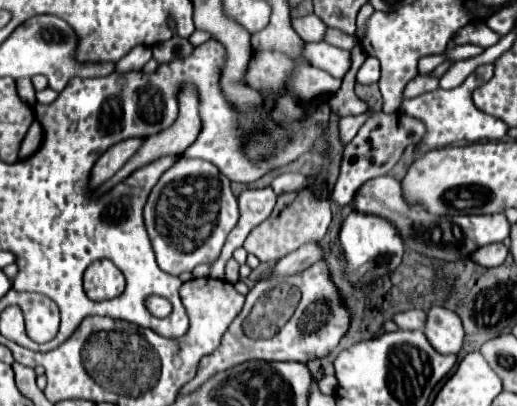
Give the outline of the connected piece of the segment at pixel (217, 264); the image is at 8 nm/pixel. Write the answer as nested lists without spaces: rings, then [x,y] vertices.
[[[273,188],[245,190],[239,196],[239,212],[241,212],[241,218],[235,224],[235,228],[229,232],[221,256],[211,264],[211,274],[209,274],[211,278],[223,278],[225,264],[231,258],[233,250],[239,248],[245,242],[245,238],[249,236],[249,232],[271,214],[275,202],[277,202],[277,194],[273,192]]]

